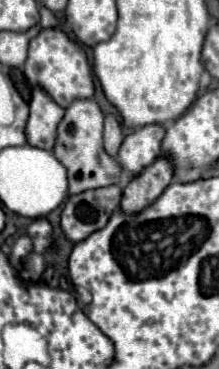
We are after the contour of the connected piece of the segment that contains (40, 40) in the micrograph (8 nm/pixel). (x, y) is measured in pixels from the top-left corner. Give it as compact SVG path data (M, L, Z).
M41 30L31 40L29 56L25 62L25 76L33 88L43 88L61 108L67 108L75 98L93 96L93 74L87 56L79 44L69 40L61 30Z

